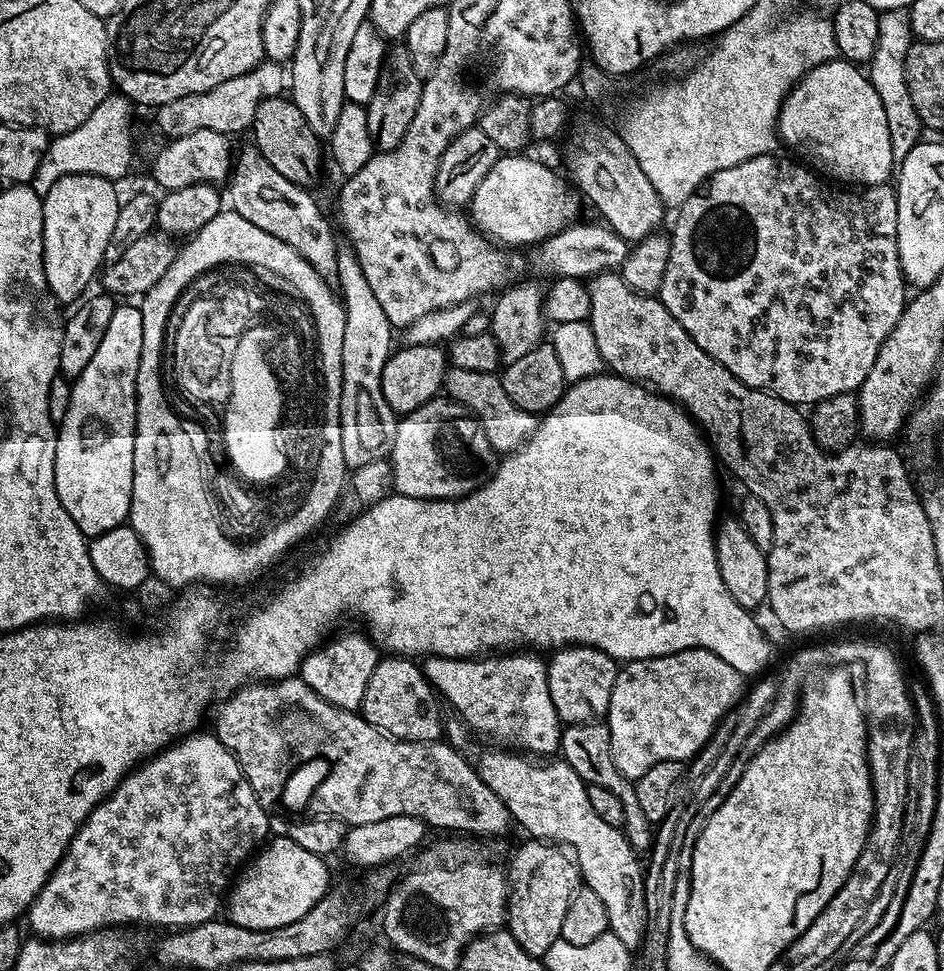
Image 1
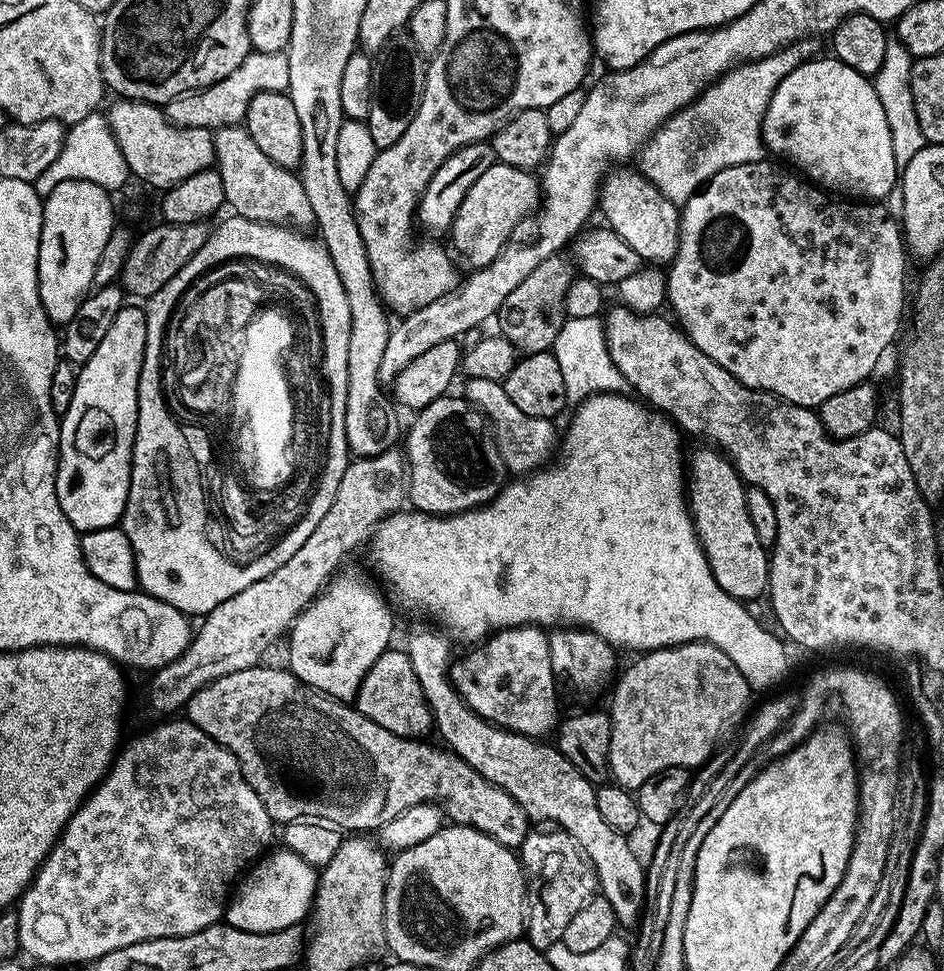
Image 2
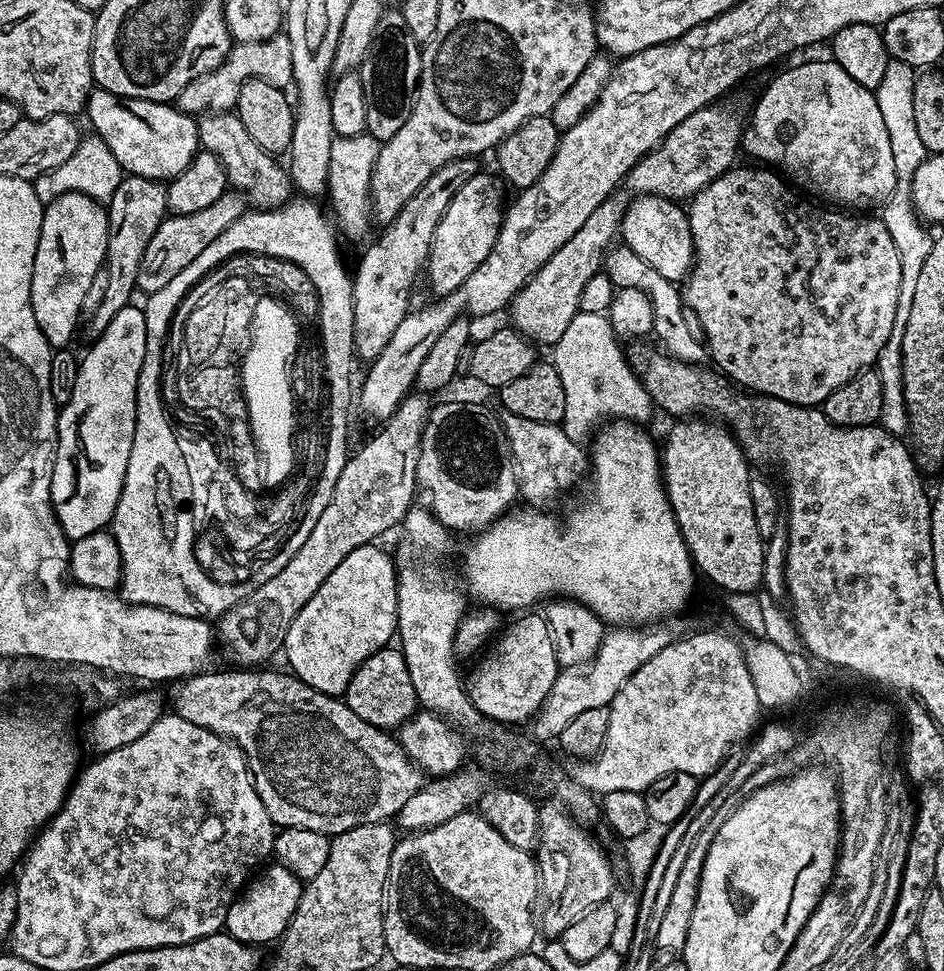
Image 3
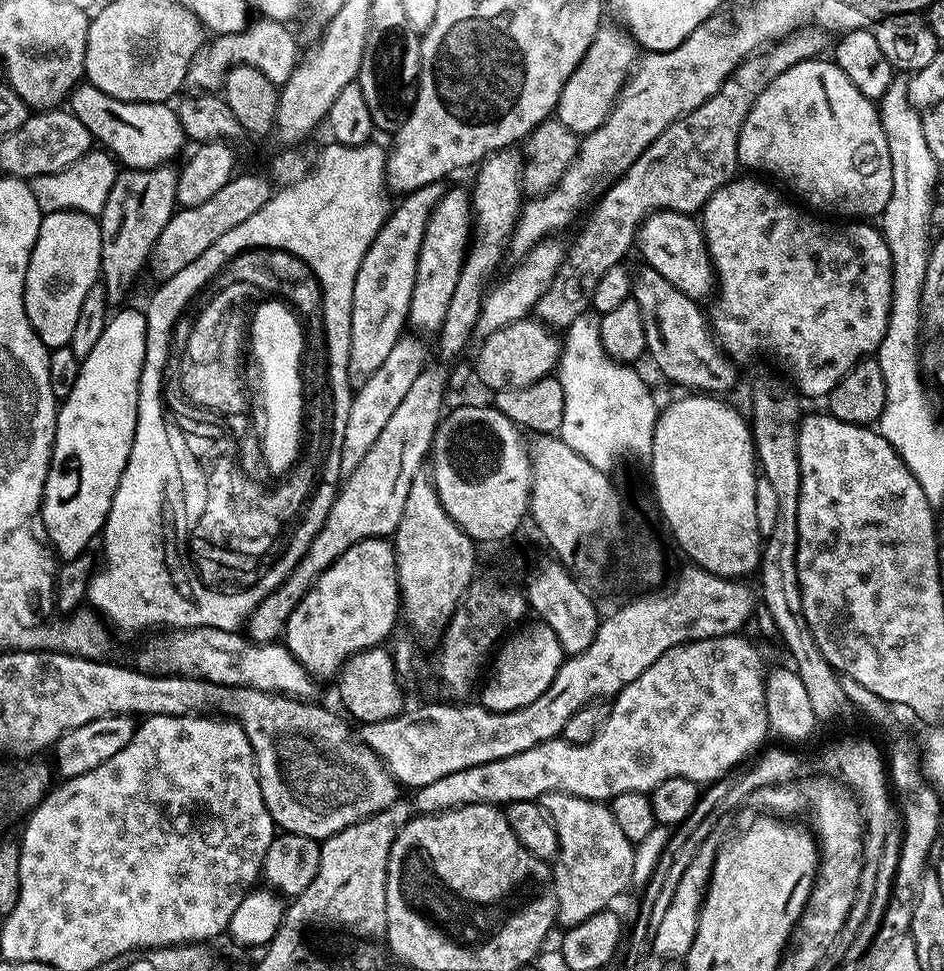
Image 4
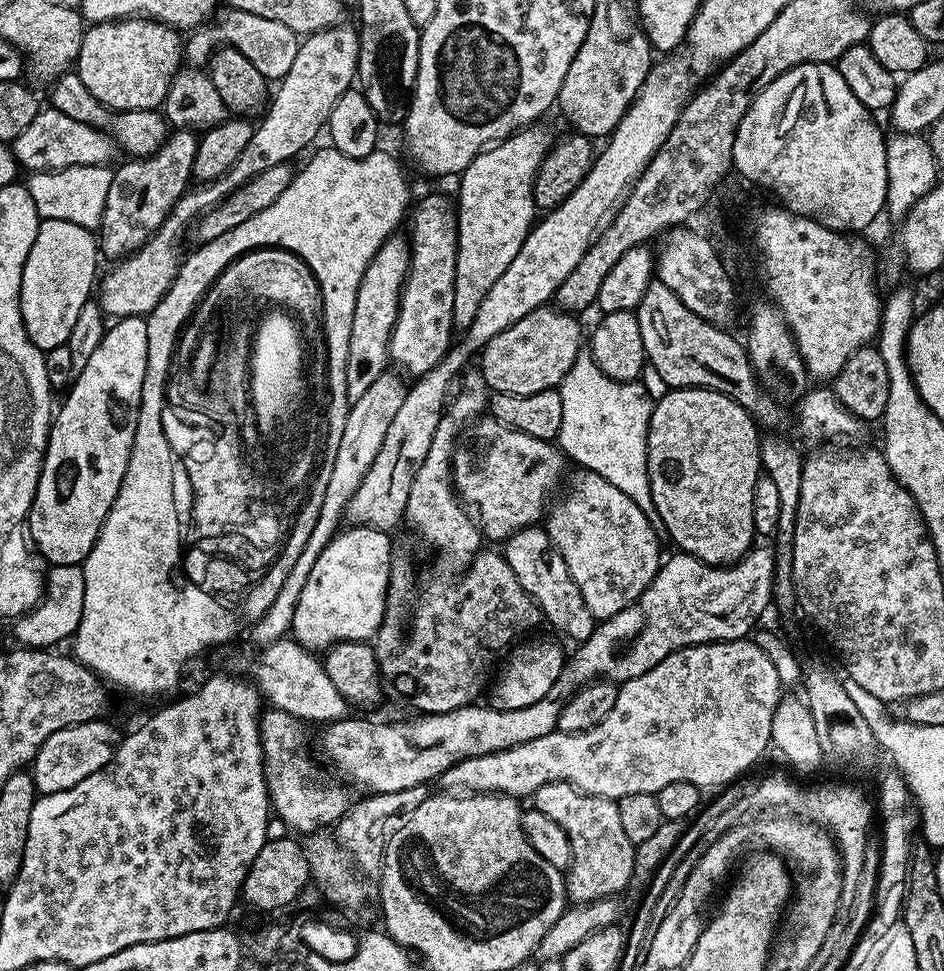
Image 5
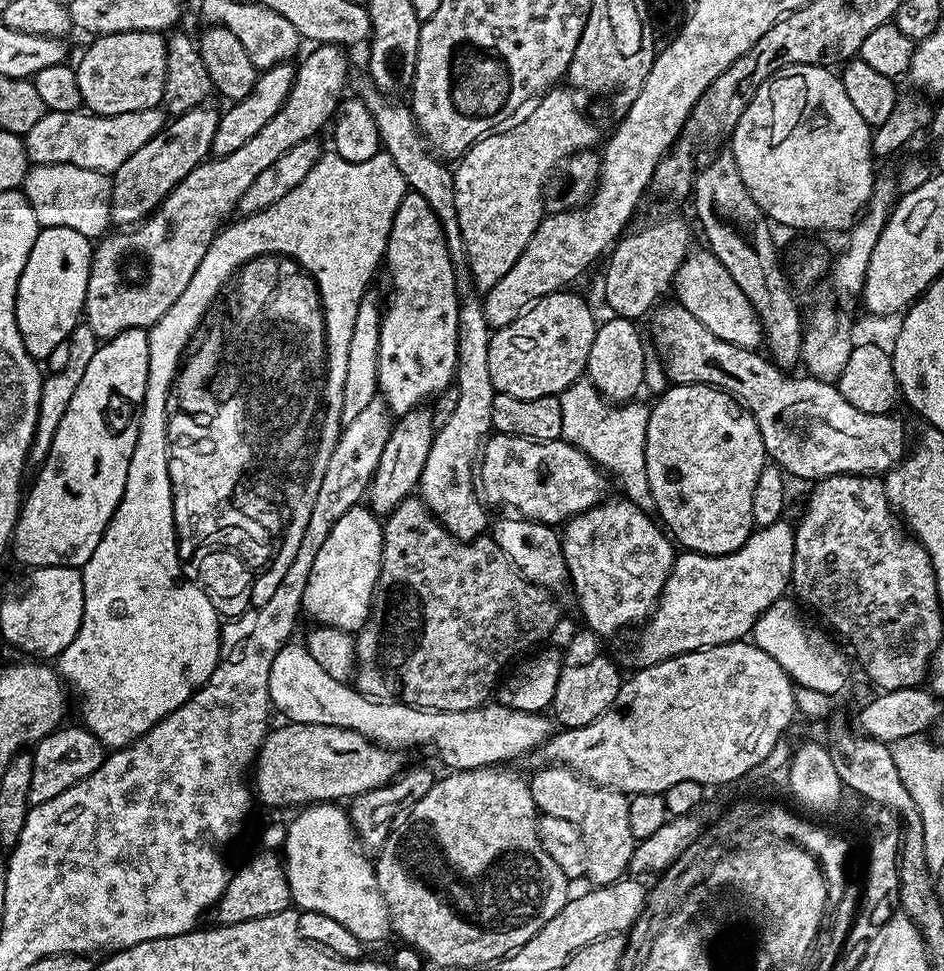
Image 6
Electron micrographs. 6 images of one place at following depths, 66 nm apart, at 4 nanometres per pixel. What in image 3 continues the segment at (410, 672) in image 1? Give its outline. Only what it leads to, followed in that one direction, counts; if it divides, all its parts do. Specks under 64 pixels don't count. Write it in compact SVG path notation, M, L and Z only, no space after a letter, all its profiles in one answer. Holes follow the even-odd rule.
M399 647L379 648L358 670L354 670L354 678L350 678L350 686L345 690L343 701L358 718L362 718L370 726L385 730L399 729L418 711L414 682L410 682L410 670L406 670L406 658Z

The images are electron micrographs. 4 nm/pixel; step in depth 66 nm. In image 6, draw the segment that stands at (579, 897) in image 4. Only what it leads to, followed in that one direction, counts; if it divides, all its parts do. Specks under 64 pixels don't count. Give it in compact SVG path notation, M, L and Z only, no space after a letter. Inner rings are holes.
M540 766L535 771L536 773L530 776L530 787L537 809L543 815L566 818L566 822L574 822L574 826L578 826L578 830L582 834L588 855L586 862L587 879L592 879L591 883L596 886L612 884L615 880L621 879L629 871L631 856L634 854L638 843L634 834L630 834L628 796L623 792L617 792L615 788L603 788L593 784L592 781L585 780L583 776L579 776L571 768Z

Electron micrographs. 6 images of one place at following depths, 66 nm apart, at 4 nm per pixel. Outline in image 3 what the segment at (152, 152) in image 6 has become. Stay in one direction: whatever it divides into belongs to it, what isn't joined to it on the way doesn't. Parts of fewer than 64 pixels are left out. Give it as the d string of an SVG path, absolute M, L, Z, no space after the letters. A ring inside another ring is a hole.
M125 175L114 194L106 201L108 213L108 249L104 255L104 265L108 269L110 279L106 285L106 298L98 305L98 310L90 313L92 320L88 324L89 337L95 338L114 322L114 314L118 310L129 307L133 303L132 295L137 295L138 266L142 262L142 254L146 254L146 246L150 246L150 238L154 238L154 230L169 215L166 202L167 187L161 181Z

